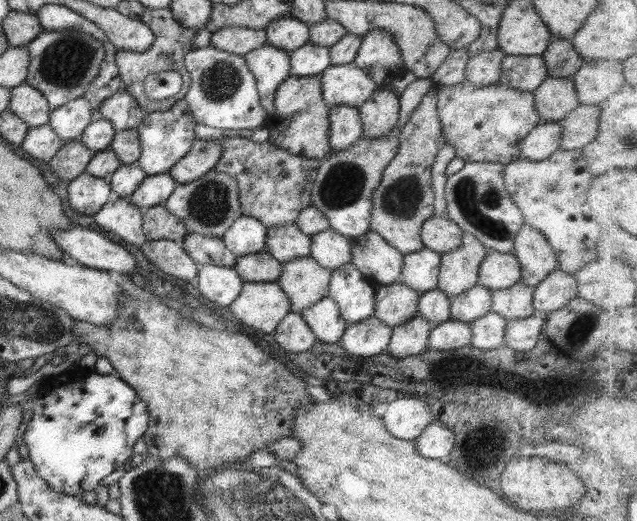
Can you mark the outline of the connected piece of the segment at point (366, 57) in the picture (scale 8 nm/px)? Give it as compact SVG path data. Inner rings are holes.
M379 27L361 37L353 64L377 86L388 86L404 70L397 45L391 35Z

